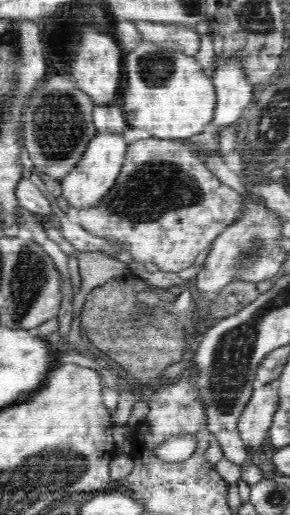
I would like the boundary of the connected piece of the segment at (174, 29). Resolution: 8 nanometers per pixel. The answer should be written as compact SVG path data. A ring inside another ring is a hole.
M144 21L138 25L143 40L152 41L163 49L187 54L189 57L198 55L200 35L196 29L178 26L176 24L158 25Z

